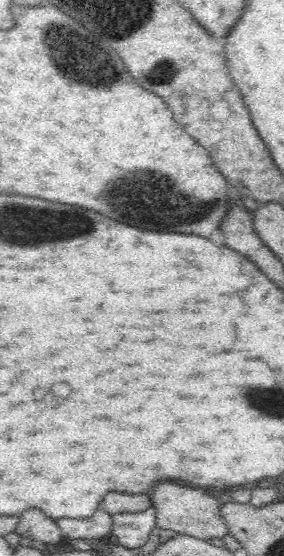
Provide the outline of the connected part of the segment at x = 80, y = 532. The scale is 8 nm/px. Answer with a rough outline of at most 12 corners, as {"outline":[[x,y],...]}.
{"outline":[[97,510],[90,517],[58,518],[64,536],[107,539],[112,514]]}

